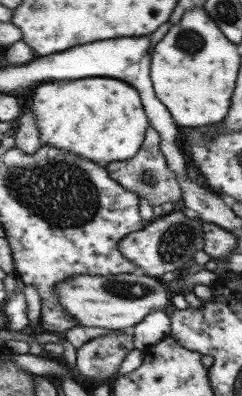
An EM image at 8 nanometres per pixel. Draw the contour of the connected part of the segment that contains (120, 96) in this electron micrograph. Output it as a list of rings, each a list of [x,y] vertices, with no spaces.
[[[91,77],[41,83],[33,91],[31,102],[41,145],[51,145],[60,151],[79,155],[103,168],[110,162],[130,159],[139,150],[149,126],[139,94],[129,84],[113,78]]]

